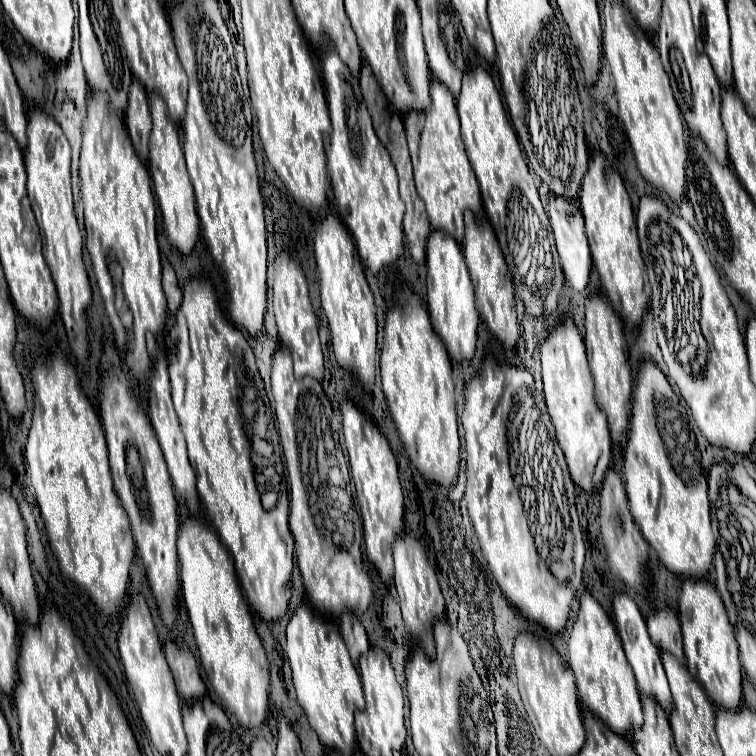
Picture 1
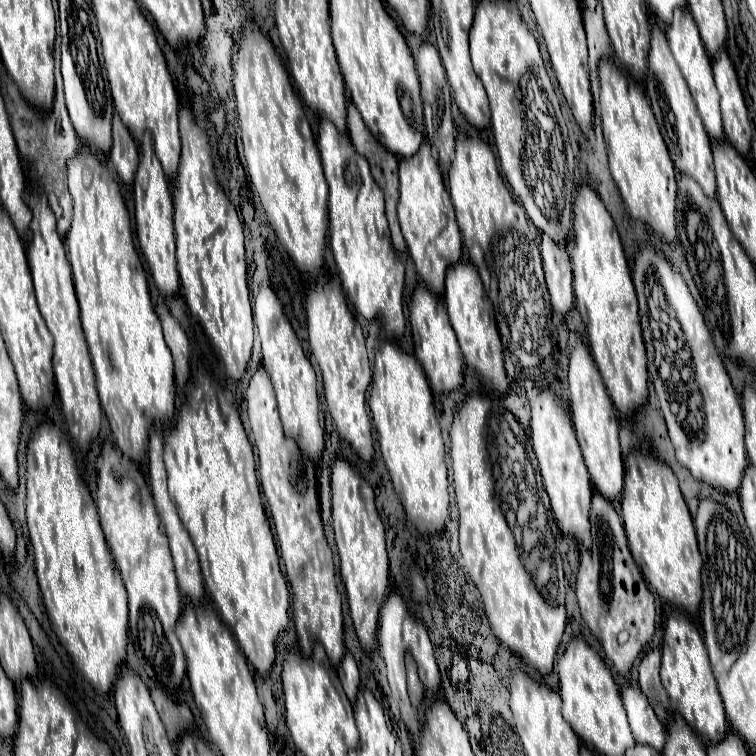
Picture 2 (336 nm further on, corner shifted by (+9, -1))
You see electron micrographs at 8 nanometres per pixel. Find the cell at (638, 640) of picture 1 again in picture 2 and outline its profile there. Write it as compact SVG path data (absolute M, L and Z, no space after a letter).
M624 686L622 702L628 712L628 722L636 742L648 744L662 752L666 742L666 728L664 724L660 724L660 720L656 720L652 706L648 704L648 700L644 700L644 696L640 696L640 690L636 686Z

